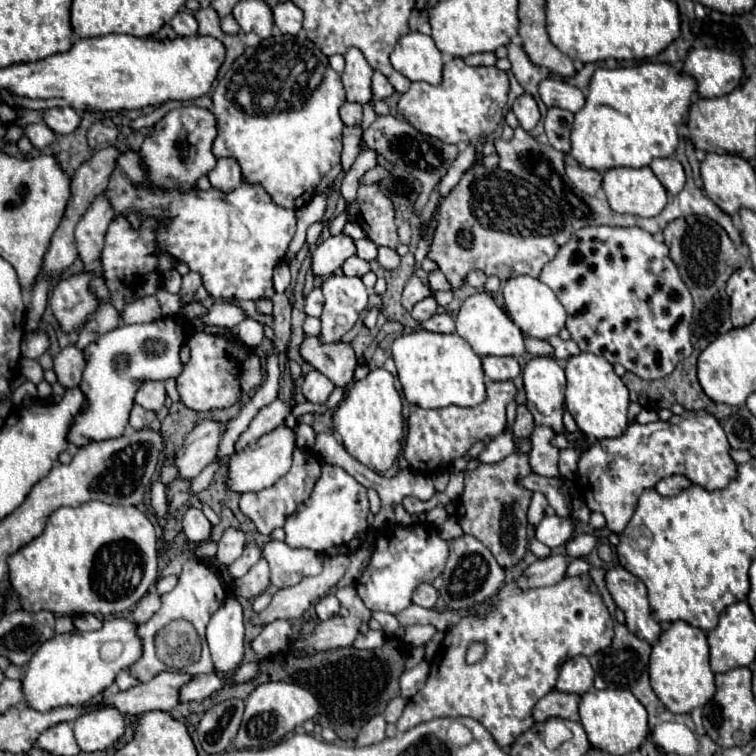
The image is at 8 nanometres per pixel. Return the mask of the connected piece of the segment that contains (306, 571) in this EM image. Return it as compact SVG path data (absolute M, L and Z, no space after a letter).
M268 541L262 555L270 565L270 583L276 589L292 587L308 575L318 575L324 565L324 555L308 549L292 549L284 541Z

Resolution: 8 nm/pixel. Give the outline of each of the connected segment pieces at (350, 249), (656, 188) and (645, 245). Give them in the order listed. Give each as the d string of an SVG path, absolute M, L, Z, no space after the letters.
M340 233L336 237L328 237L312 251L312 271L316 275L332 275L354 253L356 245L348 235Z
M614 167L602 173L602 189L616 213L656 217L668 199L666 189L650 167Z
M582 227L574 231L572 239L560 247L556 259L542 269L538 279L546 283L564 305L568 313L566 329L580 351L600 355L612 365L620 363L642 379L662 379L670 375L674 367L692 353L692 295L670 259L668 247L640 227Z

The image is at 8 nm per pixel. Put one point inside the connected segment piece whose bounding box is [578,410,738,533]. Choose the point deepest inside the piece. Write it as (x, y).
(615, 471)

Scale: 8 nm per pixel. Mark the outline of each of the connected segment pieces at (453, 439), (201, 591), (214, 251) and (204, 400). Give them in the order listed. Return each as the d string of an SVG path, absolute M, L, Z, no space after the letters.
M512 381L504 383L488 383L486 385L486 401L472 407L444 407L444 409L422 409L414 407L408 417L408 433L404 443L404 457L410 467L422 475L428 475L428 469L446 467L454 459L466 455L476 441L484 441L496 437L506 427L506 405L514 401L516 387Z
M188 559L188 561L184 563L184 569L182 569L182 573L180 573L180 579L178 579L178 585L174 587L174 591L162 595L162 607L150 617L150 621L146 621L146 623L142 623L142 625L138 627L138 633L140 633L142 641L144 641L144 653L142 653L142 657L130 667L130 673L132 673L138 681L150 681L154 675L158 675L158 673L162 673L162 671L168 669L160 659L156 659L156 653L154 653L154 635L156 635L164 625L168 625L168 623L174 621L174 619L186 619L186 621L190 621L190 623L196 627L196 631L200 633L200 639L202 639L202 657L200 657L200 661L196 661L194 665L190 665L190 675L214 673L204 631L206 631L206 625L208 625L212 613L224 603L224 599L226 599L226 589L222 587L220 579L208 569L208 565L206 565L204 561L200 561L200 559Z
M128 149L120 151L116 159L116 167L110 175L108 189L104 191L114 217L126 217L130 227L138 229L144 217L154 217L158 221L168 219L168 225L162 225L156 233L156 243L160 249L164 249L174 259L186 263L190 271L196 271L202 277L202 285L214 299L236 299L236 301L258 301L258 299L270 299L276 291L272 285L272 271L278 263L284 261L288 245L296 231L296 215L294 209L278 207L270 193L258 183L248 183L242 179L242 187L236 187L234 191L218 191L210 187L208 191L202 191L198 187L190 191L178 191L178 189L160 189L146 183L148 179L148 167L140 155L140 151Z
M202 331L188 339L188 347L190 359L184 365L184 371L176 377L176 389L180 393L180 401L186 407L194 411L224 409L238 403L252 389L260 387L260 361L248 347L218 335L206 335Z

